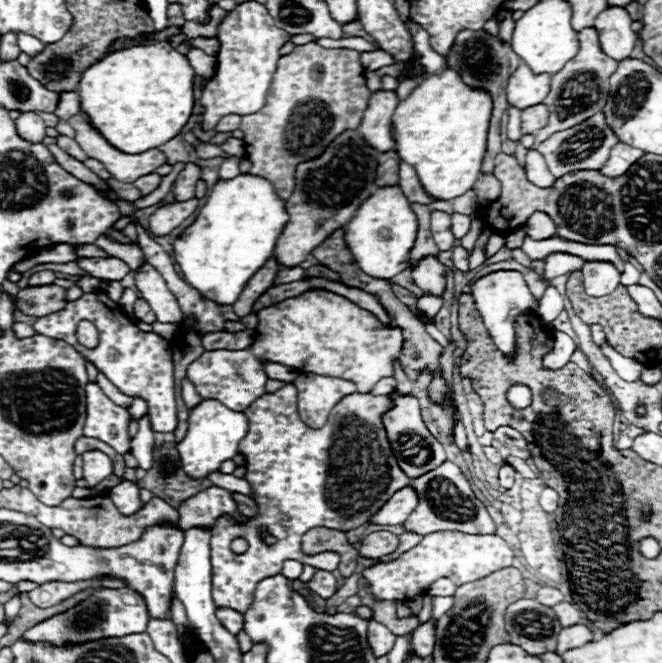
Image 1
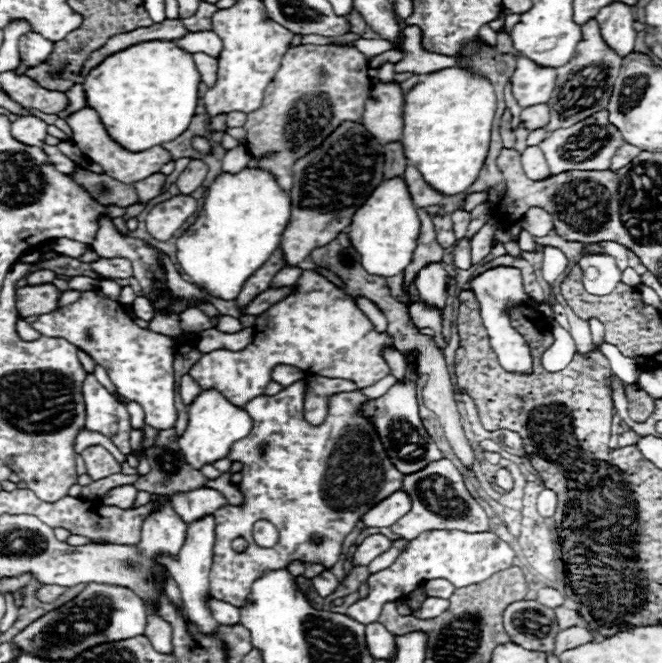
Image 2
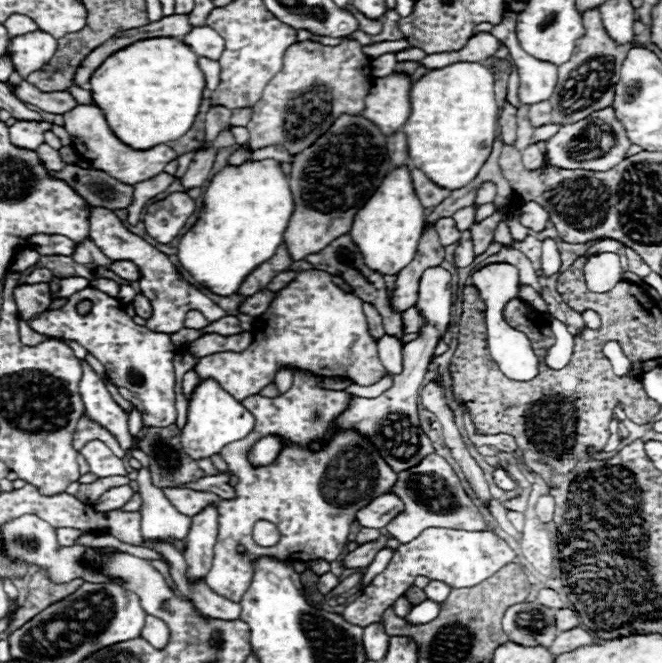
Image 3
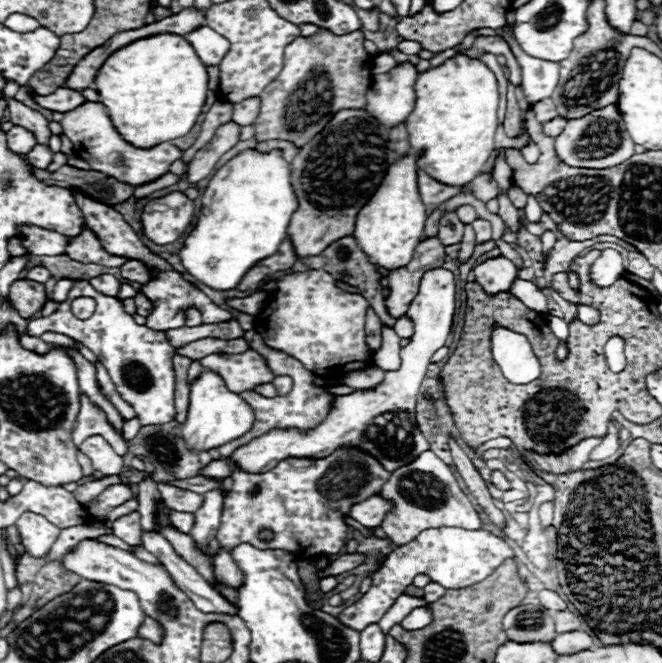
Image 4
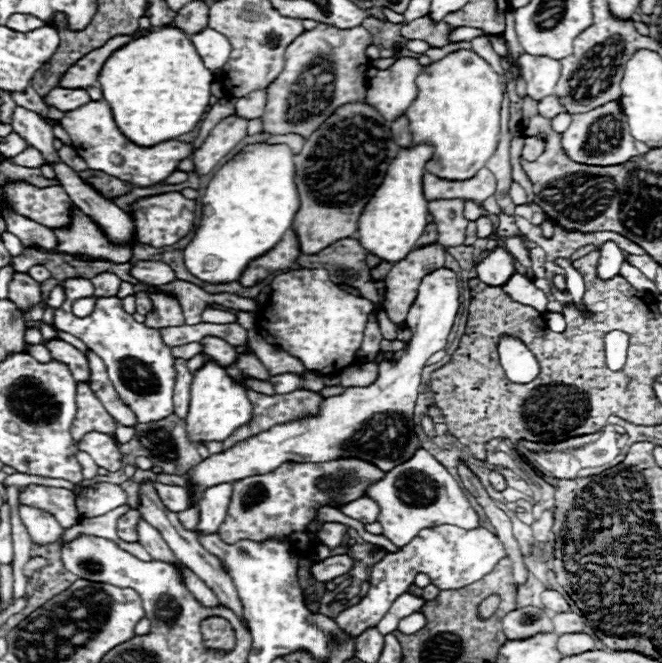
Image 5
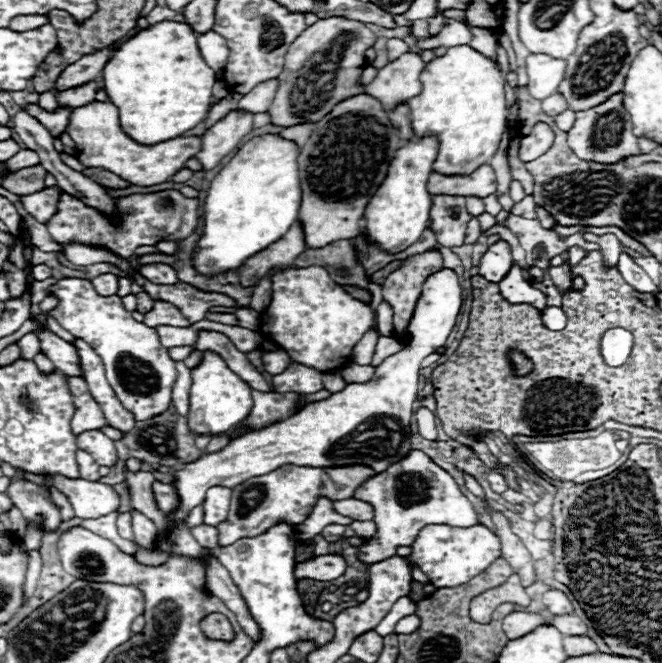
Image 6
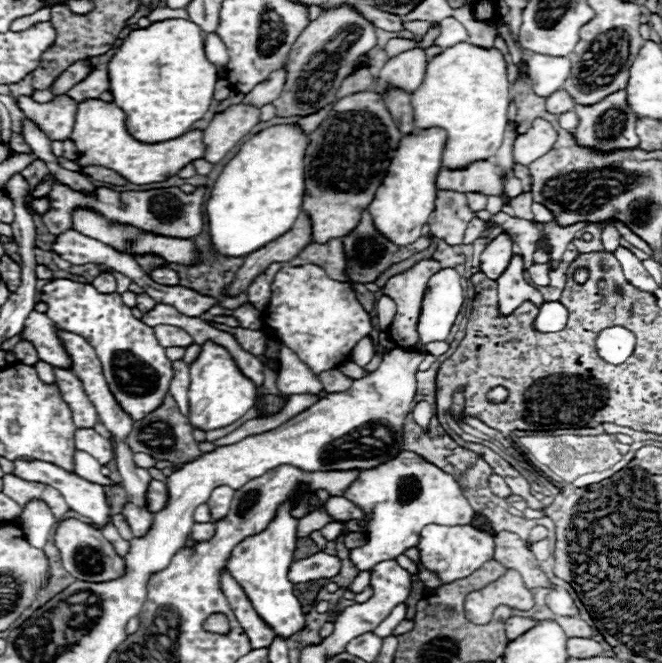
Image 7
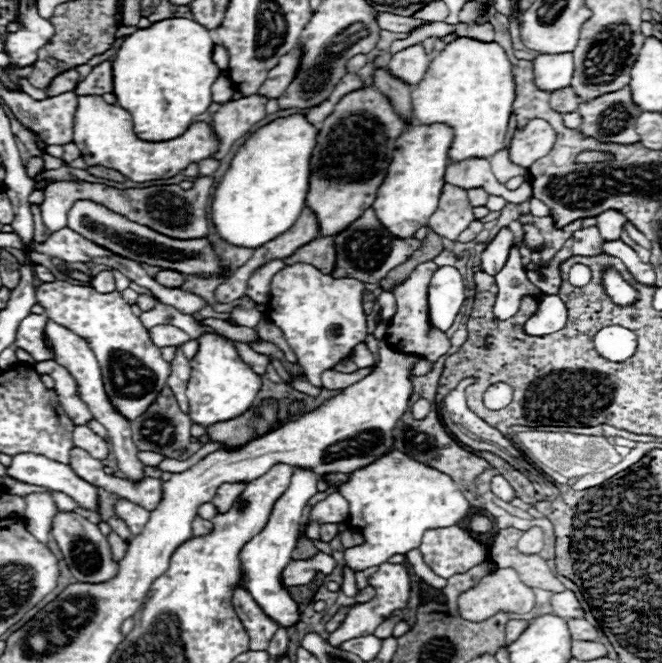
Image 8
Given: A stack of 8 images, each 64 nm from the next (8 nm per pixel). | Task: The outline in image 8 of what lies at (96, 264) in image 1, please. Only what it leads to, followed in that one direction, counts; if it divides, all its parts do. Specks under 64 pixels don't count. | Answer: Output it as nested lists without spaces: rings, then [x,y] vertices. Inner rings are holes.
[[[160,270],[154,278],[158,284],[164,284],[166,288],[180,288],[186,282],[186,278],[180,272],[168,272],[168,270]]]

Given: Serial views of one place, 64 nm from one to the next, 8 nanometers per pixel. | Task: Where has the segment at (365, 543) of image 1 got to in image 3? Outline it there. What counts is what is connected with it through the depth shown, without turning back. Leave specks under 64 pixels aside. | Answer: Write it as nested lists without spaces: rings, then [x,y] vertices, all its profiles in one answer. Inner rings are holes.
[[[382,535],[376,542],[358,546],[354,552],[346,554],[346,558],[342,560],[342,566],[344,566],[344,568],[366,568],[366,566],[372,562],[372,556],[376,556],[376,552],[378,552],[380,548],[384,548],[386,540],[387,538]]]

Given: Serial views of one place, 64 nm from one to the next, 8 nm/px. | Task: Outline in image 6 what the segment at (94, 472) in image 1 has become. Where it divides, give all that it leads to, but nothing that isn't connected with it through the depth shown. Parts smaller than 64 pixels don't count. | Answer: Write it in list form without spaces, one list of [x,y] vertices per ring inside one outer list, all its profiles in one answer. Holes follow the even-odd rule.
[[[88,430],[76,436],[78,450],[88,452],[100,466],[114,466],[118,462],[118,452],[114,448],[114,442],[104,436],[100,430]]]

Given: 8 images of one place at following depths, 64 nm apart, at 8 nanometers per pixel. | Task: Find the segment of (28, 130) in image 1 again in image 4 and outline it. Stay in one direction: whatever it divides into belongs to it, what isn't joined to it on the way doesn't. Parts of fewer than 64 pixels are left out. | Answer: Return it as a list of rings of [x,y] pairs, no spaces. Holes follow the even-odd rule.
[[[14,126],[6,134],[6,144],[8,144],[8,150],[12,150],[14,154],[24,154],[24,152],[30,152],[36,146],[36,138],[28,130]]]

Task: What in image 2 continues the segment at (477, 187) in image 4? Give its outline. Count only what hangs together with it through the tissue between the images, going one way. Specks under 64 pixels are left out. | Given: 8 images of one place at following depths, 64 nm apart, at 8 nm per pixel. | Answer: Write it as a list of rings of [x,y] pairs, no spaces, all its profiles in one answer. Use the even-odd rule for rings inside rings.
[[[475,192],[466,196],[464,204],[459,209],[471,212],[477,205],[484,204],[484,202],[488,202],[488,194],[486,192]]]

